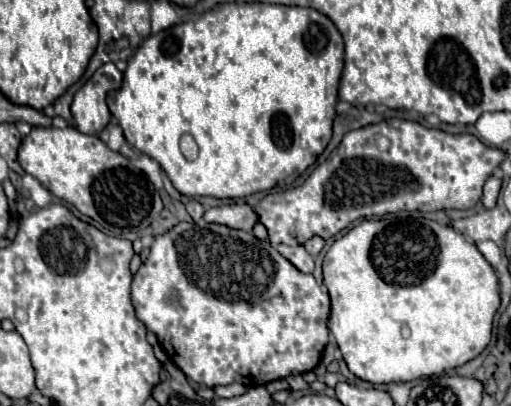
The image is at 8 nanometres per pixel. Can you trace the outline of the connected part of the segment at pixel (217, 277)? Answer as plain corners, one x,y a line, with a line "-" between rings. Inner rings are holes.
179,223
175,225
171,231
157,235
153,245
151,245
151,253
147,257
147,261
139,267
137,275
133,277
133,285
131,285
131,297
133,297
133,305
137,311
137,317
145,323
145,327
149,331
153,331
163,347
163,351
169,355
169,359
195,383
205,385
205,387
217,387
217,385
229,385
229,383
243,383
245,387
251,385
267,385
275,379
285,379
289,375
295,373
307,373
311,369
315,369
315,365
321,359
321,353
329,341
329,329
327,329
327,319
329,319
329,295
319,287
319,283
315,281
313,275
305,275
301,271
297,271
295,267
291,267
291,263
287,263
287,259
283,259
267,241
259,241
257,237
253,237
247,231
237,231
225,225
207,225
207,227
199,227
195,223
-
175,293
177,295
177,303
171,303
167,297

